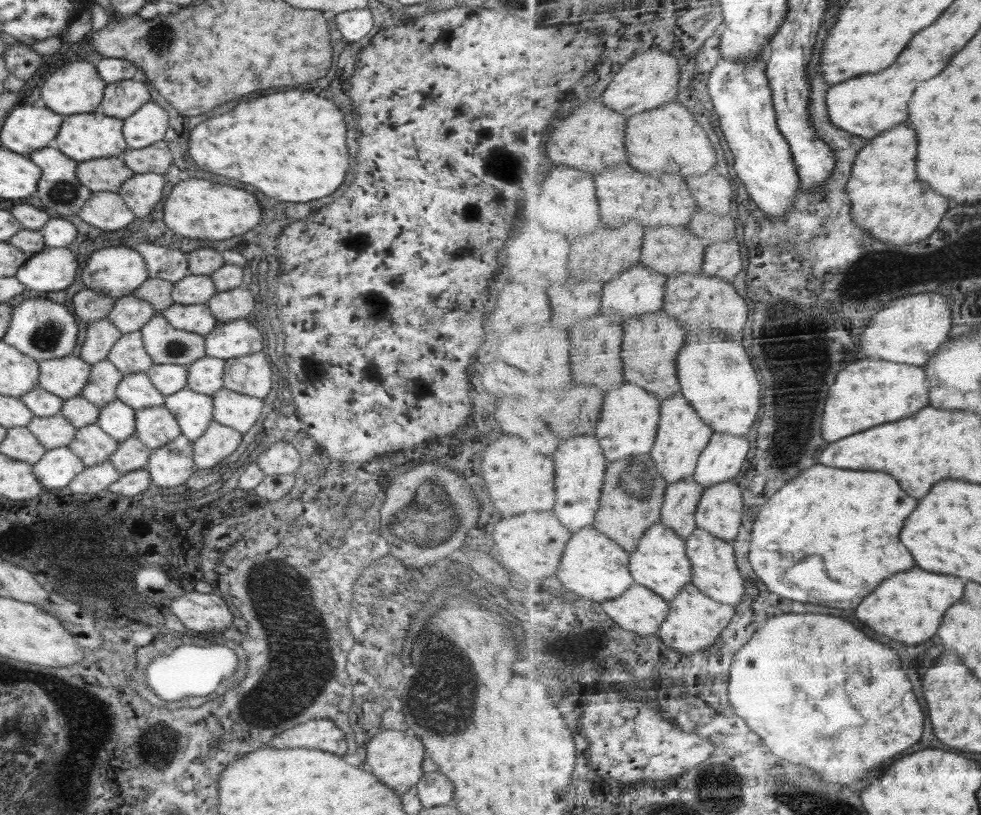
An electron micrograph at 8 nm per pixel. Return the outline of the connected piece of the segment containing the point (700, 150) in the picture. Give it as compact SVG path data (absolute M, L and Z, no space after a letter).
M682 99L631 116L627 124L627 151L632 166L646 174L679 174L688 178L716 168L716 148L706 130Z

